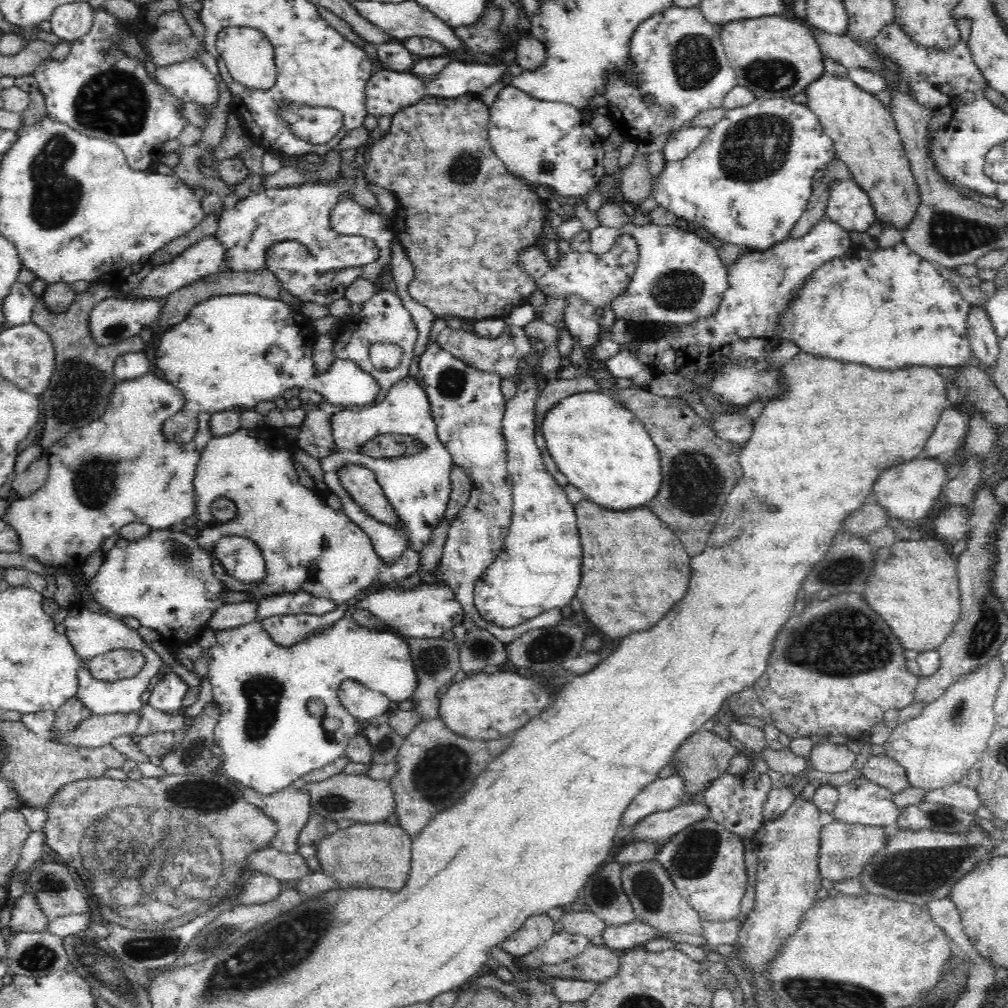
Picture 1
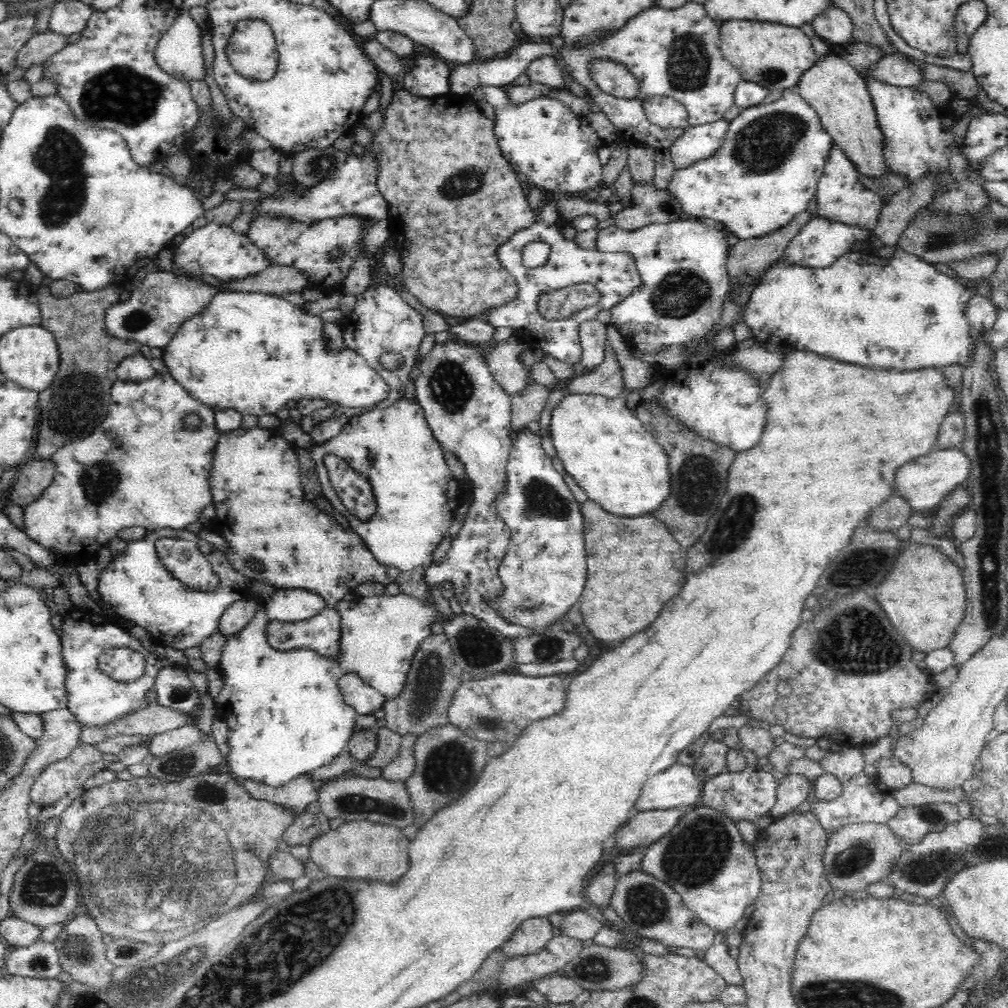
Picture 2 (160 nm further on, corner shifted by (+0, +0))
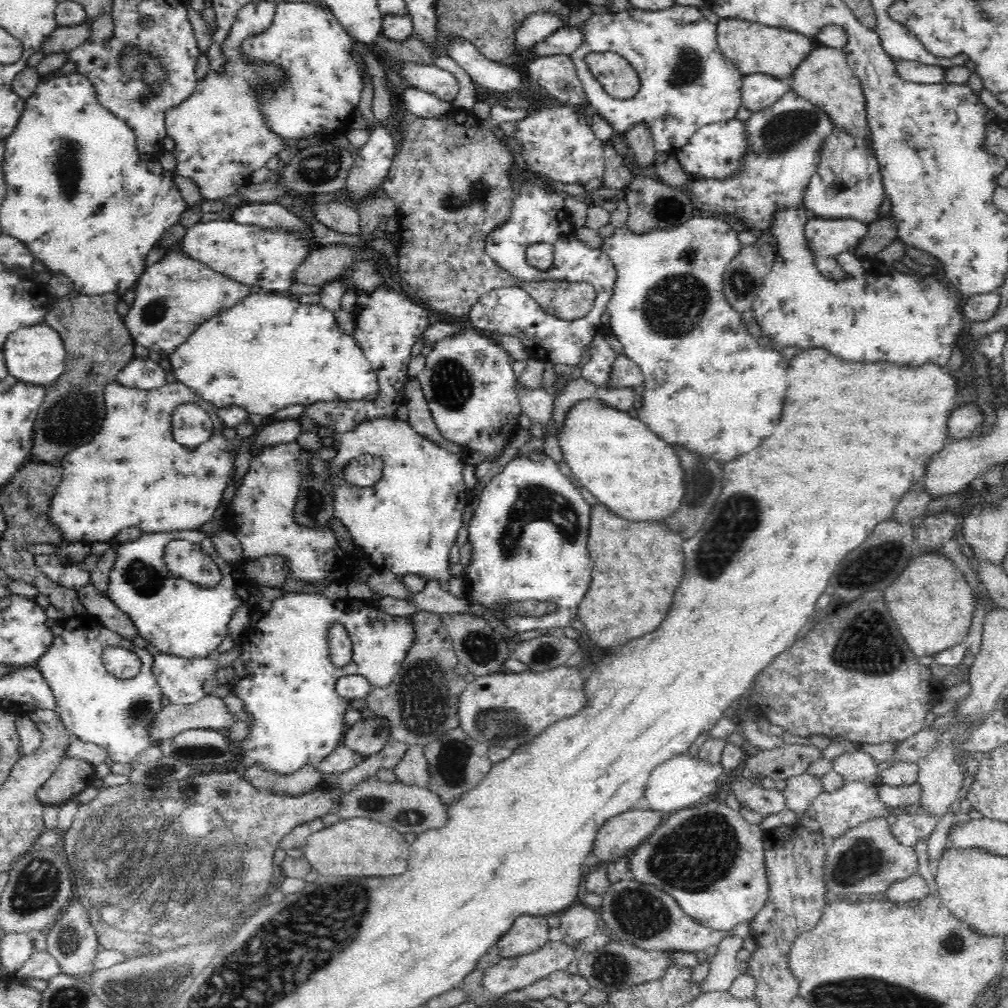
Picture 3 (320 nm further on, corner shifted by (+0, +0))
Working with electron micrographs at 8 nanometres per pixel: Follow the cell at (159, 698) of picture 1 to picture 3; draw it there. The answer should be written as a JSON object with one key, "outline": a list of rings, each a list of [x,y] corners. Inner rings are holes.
{"outline":[[[169,654],[153,656],[153,673],[162,695],[174,704],[194,704],[205,697],[206,682],[215,684],[220,668],[216,655],[204,658],[184,658]]]}

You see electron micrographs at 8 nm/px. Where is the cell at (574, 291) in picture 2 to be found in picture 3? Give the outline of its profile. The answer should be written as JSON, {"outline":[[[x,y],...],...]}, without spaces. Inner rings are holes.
{"outline":[[[455,110],[444,118],[418,118],[404,111],[401,124],[400,148],[394,156],[390,170],[382,186],[396,203],[396,216],[399,223],[402,243],[397,251],[400,277],[417,290],[430,308],[450,316],[466,316],[478,303],[482,294],[498,287],[519,285],[538,302],[543,312],[564,320],[576,320],[586,316],[596,302],[595,288],[587,282],[544,280],[524,282],[504,271],[486,256],[486,236],[494,226],[500,226],[510,216],[514,190],[508,176],[514,162],[512,153],[493,132],[488,132],[479,124],[473,111]]]}

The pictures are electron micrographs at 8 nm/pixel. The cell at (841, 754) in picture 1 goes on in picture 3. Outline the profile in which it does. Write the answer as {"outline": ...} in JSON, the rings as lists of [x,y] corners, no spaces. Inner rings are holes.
{"outline":[[[856,751],[838,756],[833,761],[833,770],[848,782],[880,782],[881,772],[874,758],[866,752]]]}

